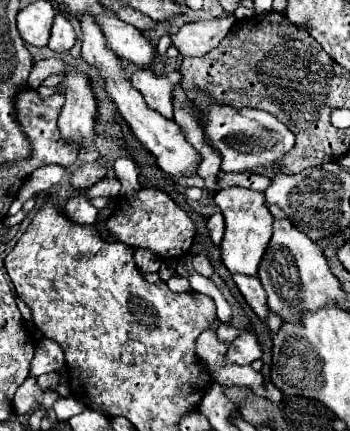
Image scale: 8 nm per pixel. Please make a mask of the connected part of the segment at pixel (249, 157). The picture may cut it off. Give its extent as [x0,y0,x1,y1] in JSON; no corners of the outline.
[190,102,294,172]

